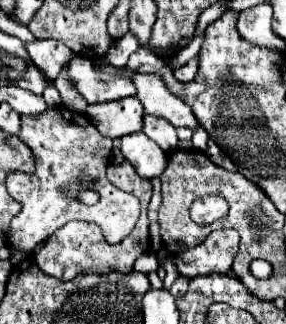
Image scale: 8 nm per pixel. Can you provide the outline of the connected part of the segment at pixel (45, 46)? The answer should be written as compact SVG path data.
M55 39L27 43L25 49L27 49L31 61L35 63L35 67L39 67L39 71L43 71L45 79L49 79L51 83L57 79L59 71L65 67L65 63L69 63L69 59L73 57L73 51Z

